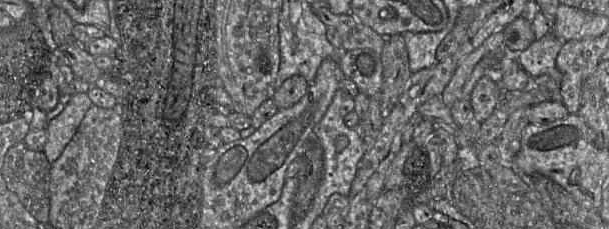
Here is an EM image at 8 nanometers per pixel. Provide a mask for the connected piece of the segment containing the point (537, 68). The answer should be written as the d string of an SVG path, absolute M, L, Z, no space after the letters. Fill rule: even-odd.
M549 32L543 38L535 39L525 50L515 53L519 65L532 78L548 75L558 83L559 88L551 95L551 100L558 102L563 102L560 91L562 74L556 66L556 58L565 42Z

